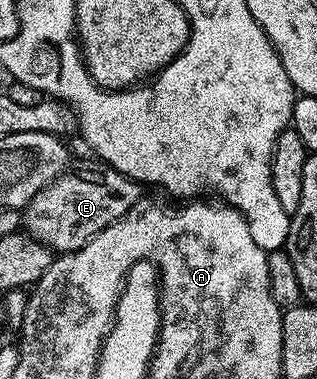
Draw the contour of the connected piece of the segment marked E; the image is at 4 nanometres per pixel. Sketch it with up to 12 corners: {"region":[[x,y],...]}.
{"region":[[118,170],[67,172],[24,207],[25,233],[58,254],[143,201]]}

